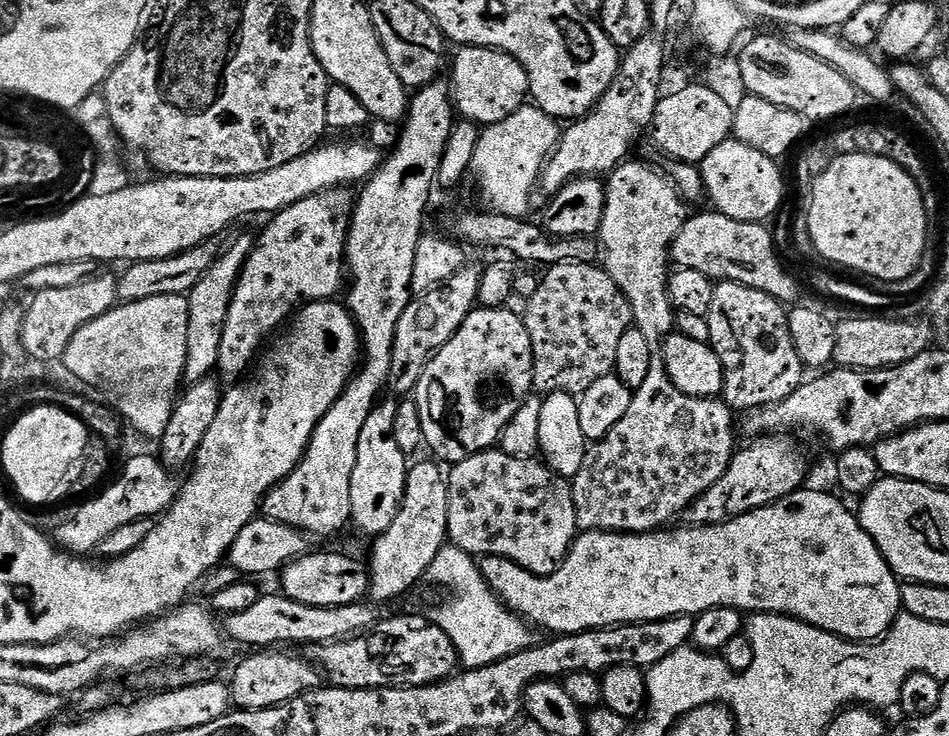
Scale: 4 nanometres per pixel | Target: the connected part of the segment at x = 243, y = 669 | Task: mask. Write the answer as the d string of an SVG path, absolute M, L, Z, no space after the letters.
M256 650L241 662L230 679L232 703L237 709L253 712L273 708L298 698L303 692L321 687L322 672L303 655L291 656L288 650Z

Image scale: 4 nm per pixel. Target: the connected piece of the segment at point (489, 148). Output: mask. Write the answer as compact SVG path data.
M535 106L519 108L510 118L487 125L480 133L470 169L488 203L485 205L503 216L527 217L532 208L532 195L538 192L540 172L560 144L561 135L562 128L556 117Z

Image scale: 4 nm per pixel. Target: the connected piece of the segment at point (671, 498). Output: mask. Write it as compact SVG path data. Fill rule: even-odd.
M653 359L650 374L646 374L646 382L642 382L642 386L632 393L630 410L626 410L626 418L622 418L622 422L618 422L618 426L614 426L614 430L610 430L610 434L606 434L606 438L595 441L585 451L582 458L582 470L578 470L578 474L571 477L570 483L572 485L572 497L574 498L577 529L585 532L598 532L601 530L609 532L651 532L663 529L665 525L673 521L670 519L683 514L698 497L704 494L706 490L710 490L710 486L714 486L714 482L718 482L718 478L722 478L722 474L726 474L726 470L732 461L732 454L738 448L736 428L732 425L732 416L734 416L733 409L729 408L723 399L691 396L680 390L664 369L663 359Z

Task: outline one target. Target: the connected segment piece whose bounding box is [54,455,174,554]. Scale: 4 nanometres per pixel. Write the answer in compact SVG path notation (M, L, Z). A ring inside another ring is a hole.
M155 455L132 456L124 464L120 477L105 492L88 500L69 520L64 520L56 528L54 540L65 552L73 554L95 553L114 530L122 530L122 526L130 526L130 522L138 522L145 518L156 518L172 507L174 492L168 489L173 473L160 463Z

